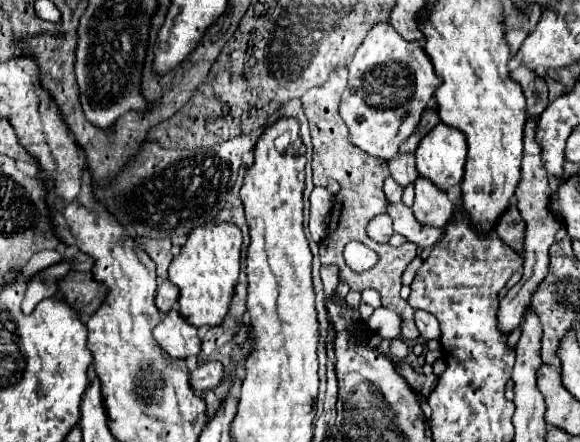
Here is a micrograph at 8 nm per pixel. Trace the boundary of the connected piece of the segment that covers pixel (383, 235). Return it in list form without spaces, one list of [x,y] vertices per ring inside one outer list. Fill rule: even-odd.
[[[380,214],[380,216],[374,216],[370,220],[370,224],[368,224],[368,236],[372,240],[376,240],[378,244],[386,244],[392,234],[394,234],[394,230],[392,230],[392,218],[388,214]]]

